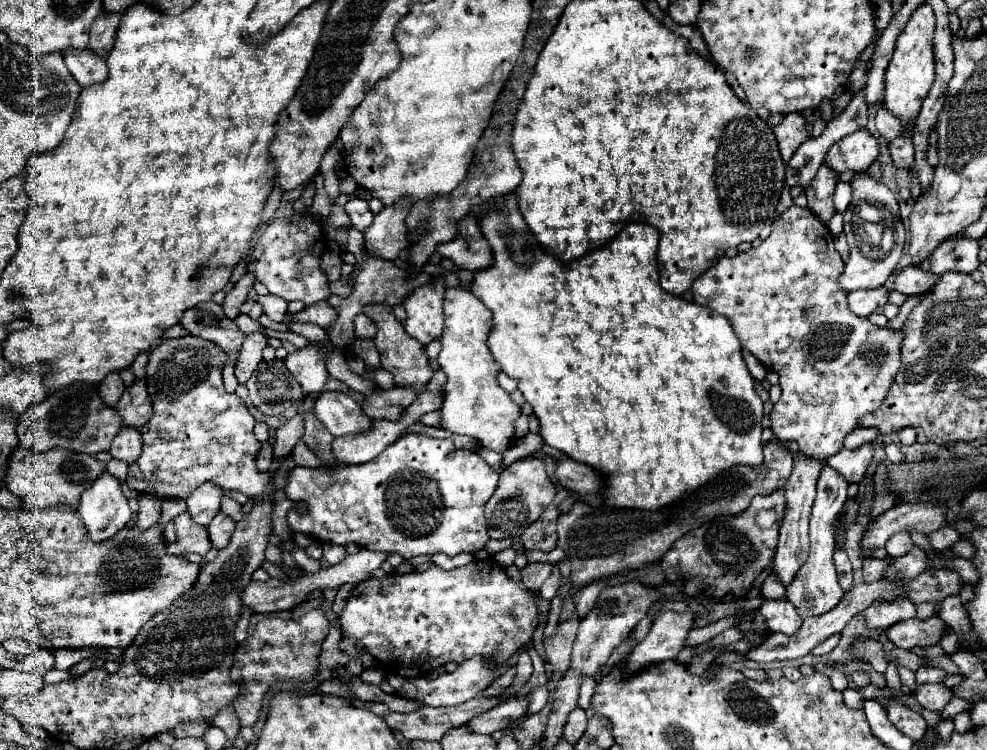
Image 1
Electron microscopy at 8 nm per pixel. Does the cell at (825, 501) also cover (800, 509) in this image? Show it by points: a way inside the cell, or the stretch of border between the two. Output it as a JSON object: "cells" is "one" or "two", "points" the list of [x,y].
{"cells":"two","points":[[786,586],[792,582],[798,569],[809,557],[810,515],[817,495],[817,482],[824,465]]}

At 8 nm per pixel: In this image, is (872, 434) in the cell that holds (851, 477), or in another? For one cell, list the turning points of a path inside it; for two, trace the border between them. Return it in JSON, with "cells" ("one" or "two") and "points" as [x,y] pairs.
{"cells":"two","points":[[843,448],[852,450],[857,449],[858,447],[865,445],[866,443],[873,444]]}

